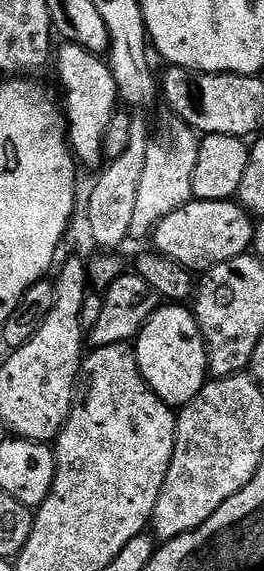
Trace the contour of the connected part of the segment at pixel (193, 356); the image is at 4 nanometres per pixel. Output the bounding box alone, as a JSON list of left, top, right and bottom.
[135,305,209,409]

